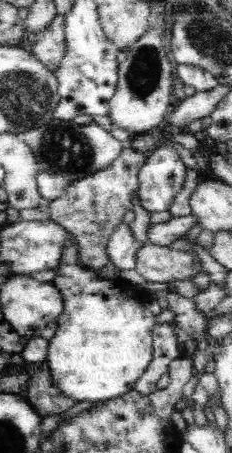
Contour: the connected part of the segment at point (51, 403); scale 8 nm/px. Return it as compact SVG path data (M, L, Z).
M46 361L35 366L28 389L23 393L42 417L63 414L76 403L70 397L62 396L62 392L54 387L54 380L50 379L47 369Z

